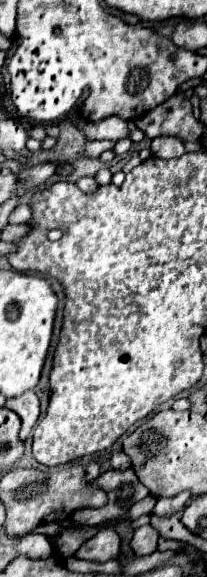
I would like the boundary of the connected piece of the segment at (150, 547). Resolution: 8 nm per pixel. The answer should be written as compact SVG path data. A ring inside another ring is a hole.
M144 525L140 529L136 529L132 541L130 541L130 547L134 551L134 555L150 555L156 551L158 547L158 531L152 529L152 525Z

